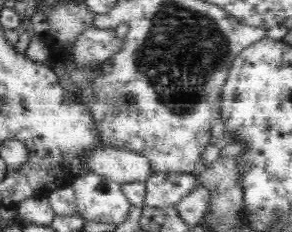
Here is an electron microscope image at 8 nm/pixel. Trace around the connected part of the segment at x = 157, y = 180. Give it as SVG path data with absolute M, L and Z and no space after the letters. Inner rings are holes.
M152 173L145 183L144 207L165 207L175 205L200 184L194 173Z

